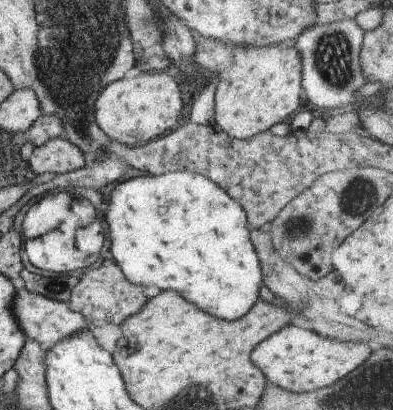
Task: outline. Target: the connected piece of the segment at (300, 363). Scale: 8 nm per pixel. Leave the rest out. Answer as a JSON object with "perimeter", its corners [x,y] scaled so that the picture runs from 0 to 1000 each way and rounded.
{"perimeter":[[[728,788],[664,829],[636,856],[634,876],[672,915],[677,937],[751,959],[781,959],[847,939],[891,902],[916,893],[944,854],[921,837],[842,832],[802,815],[758,788]]]}

